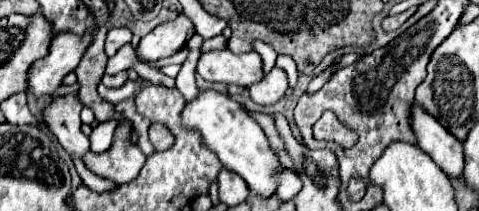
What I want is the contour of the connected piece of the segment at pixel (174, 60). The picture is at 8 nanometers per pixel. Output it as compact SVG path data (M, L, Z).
M184 47L182 50L180 50L178 53L174 54L171 57L161 59L156 62L145 62L145 63L147 63L151 67L157 67L160 69L161 67L171 64L182 64L187 58L188 54L189 54L188 48Z

